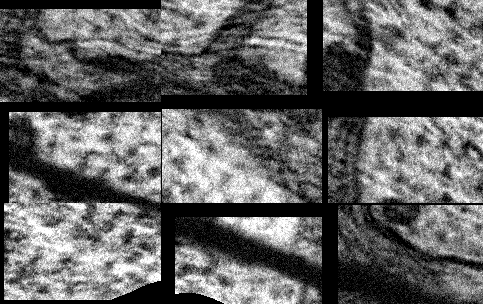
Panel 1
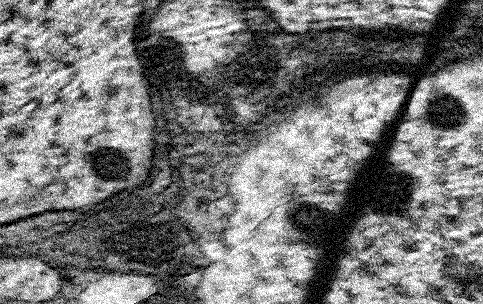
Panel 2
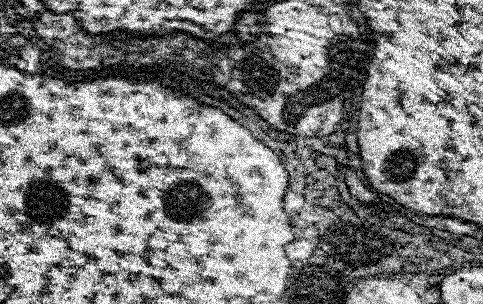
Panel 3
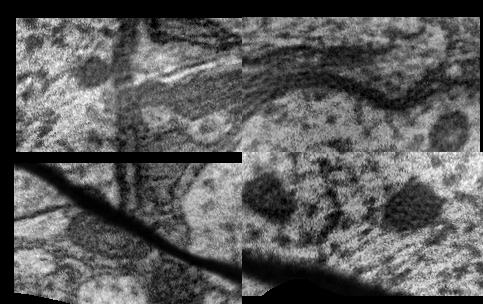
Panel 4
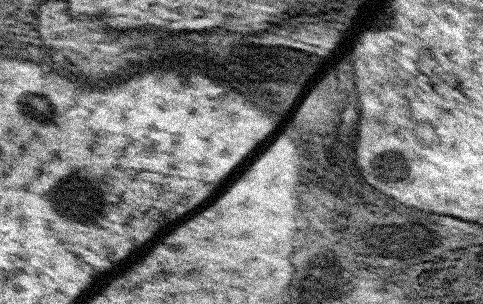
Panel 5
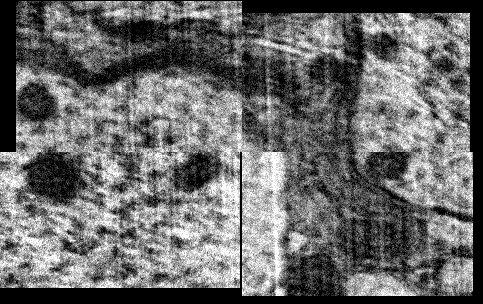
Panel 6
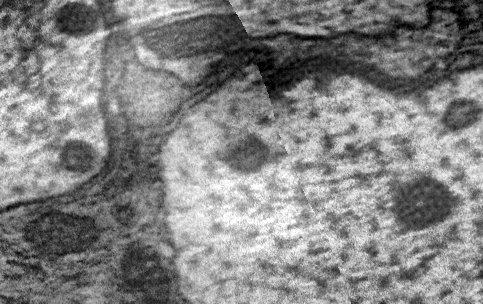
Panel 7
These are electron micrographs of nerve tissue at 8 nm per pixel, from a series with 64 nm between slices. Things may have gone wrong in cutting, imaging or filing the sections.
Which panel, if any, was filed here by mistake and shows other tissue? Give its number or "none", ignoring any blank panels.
none

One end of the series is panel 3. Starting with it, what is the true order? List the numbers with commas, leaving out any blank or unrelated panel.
3, 2, 1, 6, 4, 5, 7

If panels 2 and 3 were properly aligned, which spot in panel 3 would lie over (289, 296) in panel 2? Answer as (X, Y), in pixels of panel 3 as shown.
(208, 271)

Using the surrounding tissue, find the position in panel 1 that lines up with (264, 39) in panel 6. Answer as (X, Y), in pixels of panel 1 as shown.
(255, 37)

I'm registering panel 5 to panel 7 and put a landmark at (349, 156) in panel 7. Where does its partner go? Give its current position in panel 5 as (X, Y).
(154, 152)

